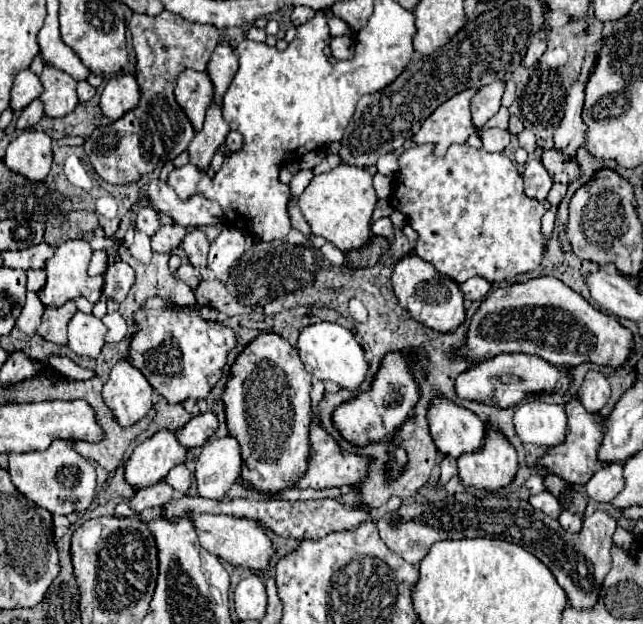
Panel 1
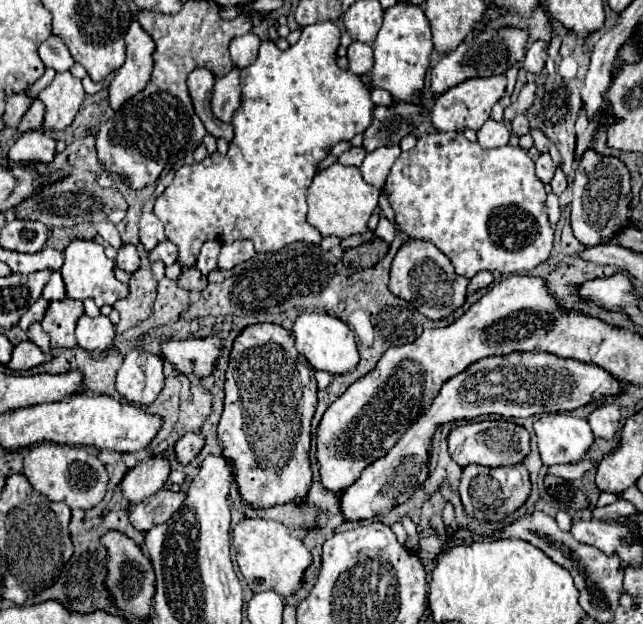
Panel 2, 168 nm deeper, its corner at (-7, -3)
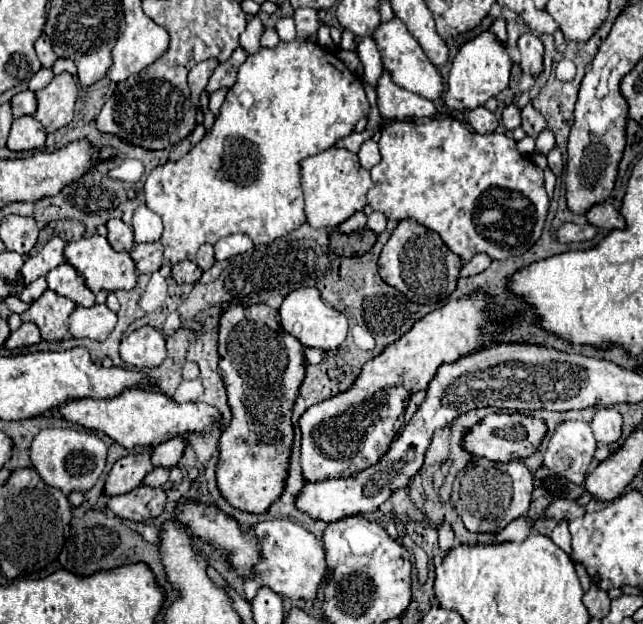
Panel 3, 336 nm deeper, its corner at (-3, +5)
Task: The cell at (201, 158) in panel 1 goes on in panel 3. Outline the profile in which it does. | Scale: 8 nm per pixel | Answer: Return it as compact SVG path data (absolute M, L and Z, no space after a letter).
M237 48L227 62L221 62L221 64L215 68L215 72L211 74L211 78L209 78L209 84L207 84L207 88L205 88L207 94L211 96L213 92L217 92L217 90L221 90L221 88L233 88L237 70L239 70L239 66L243 64L245 58L247 58L245 50Z

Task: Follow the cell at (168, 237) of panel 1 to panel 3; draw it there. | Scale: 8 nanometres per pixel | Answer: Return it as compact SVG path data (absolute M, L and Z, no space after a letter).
M147 242L147 244L137 244L131 252L131 258L137 266L137 272L141 274L153 274L161 268L163 262L163 246L161 242Z

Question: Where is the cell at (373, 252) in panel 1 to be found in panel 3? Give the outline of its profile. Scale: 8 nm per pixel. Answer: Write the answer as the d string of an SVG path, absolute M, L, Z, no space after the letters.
M363 228L361 232L353 232L353 234L341 234L341 232L333 230L329 240L331 240L329 248L335 254L353 258L353 256L367 254L373 248L373 244L377 242L377 234L371 232L369 228Z

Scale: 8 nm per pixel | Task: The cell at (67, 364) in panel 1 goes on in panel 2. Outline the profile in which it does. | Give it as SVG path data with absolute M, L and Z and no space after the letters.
M31 324L31 328L27 330L27 336L29 336L29 340L35 342L45 354L51 352L51 348L49 348L49 336L43 332L41 324Z

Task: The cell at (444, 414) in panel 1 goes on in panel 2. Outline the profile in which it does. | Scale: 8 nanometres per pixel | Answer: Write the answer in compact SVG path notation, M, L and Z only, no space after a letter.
M481 420L469 422L467 426L457 426L449 434L449 454L459 466L481 464L489 468L521 464L529 454L529 432L509 420Z

